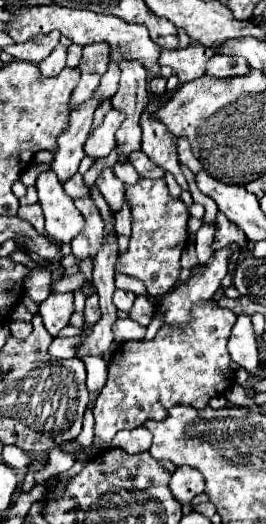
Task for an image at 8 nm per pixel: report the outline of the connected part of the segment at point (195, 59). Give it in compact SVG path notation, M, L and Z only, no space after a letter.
M189 45L187 49L173 49L161 51L161 67L171 67L177 75L181 85L195 81L199 77L207 75L207 61L215 53L211 49L205 49L203 45Z

